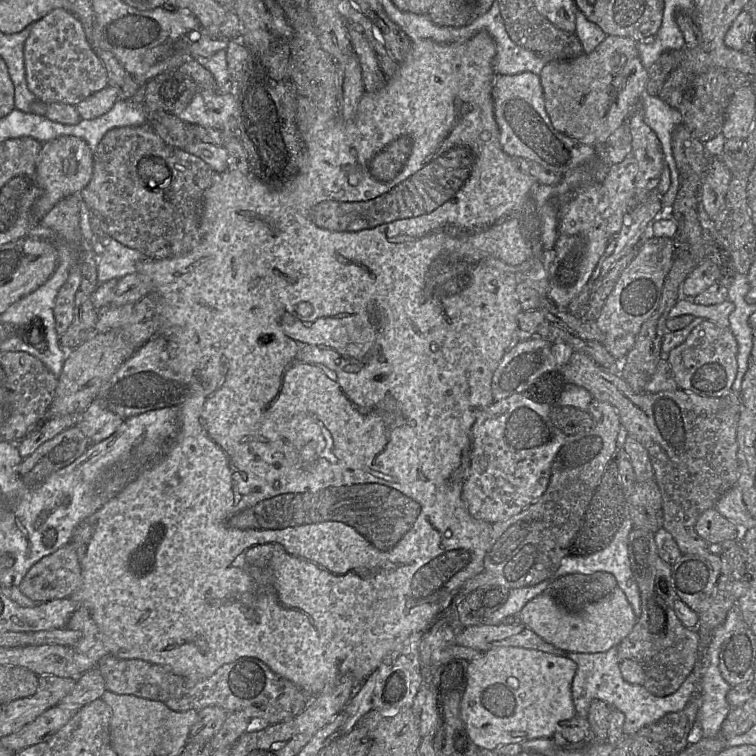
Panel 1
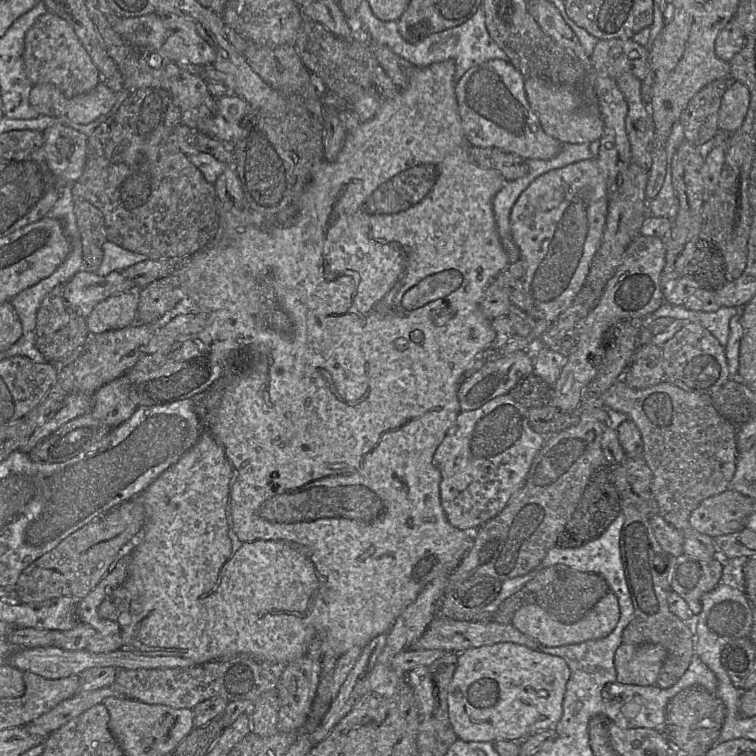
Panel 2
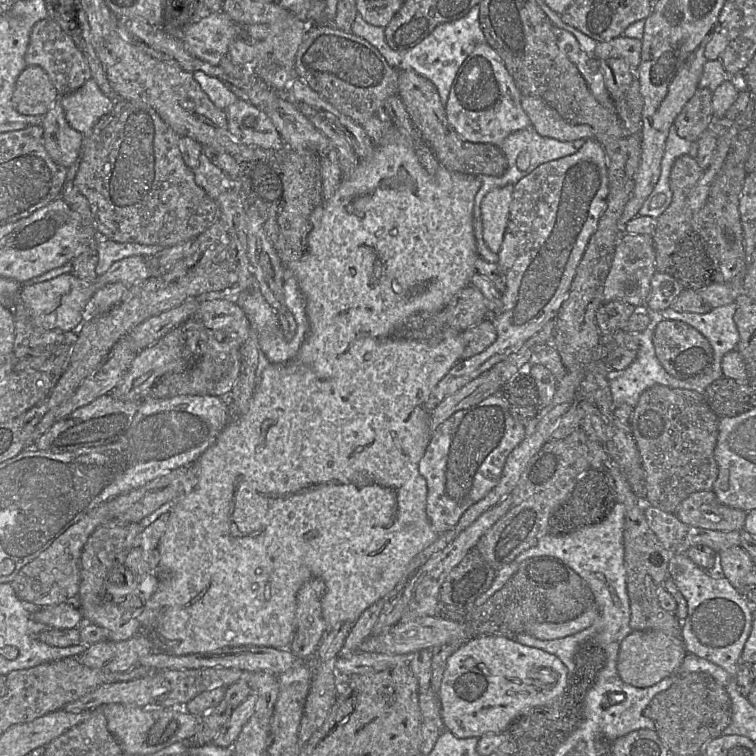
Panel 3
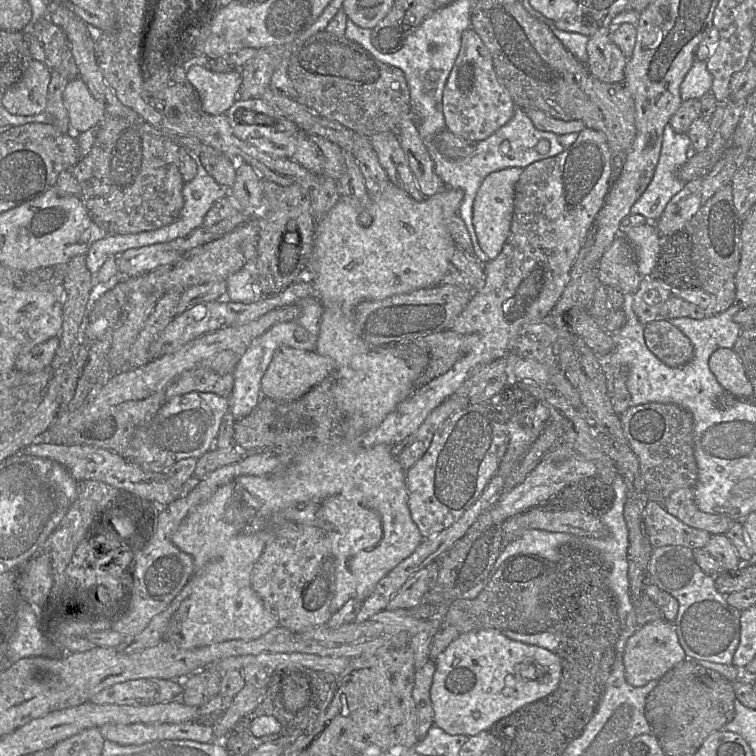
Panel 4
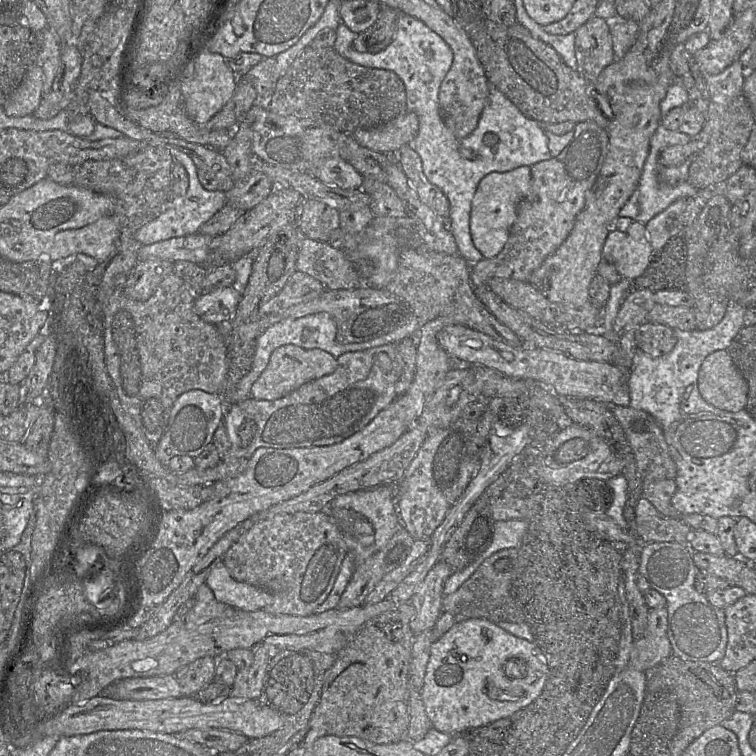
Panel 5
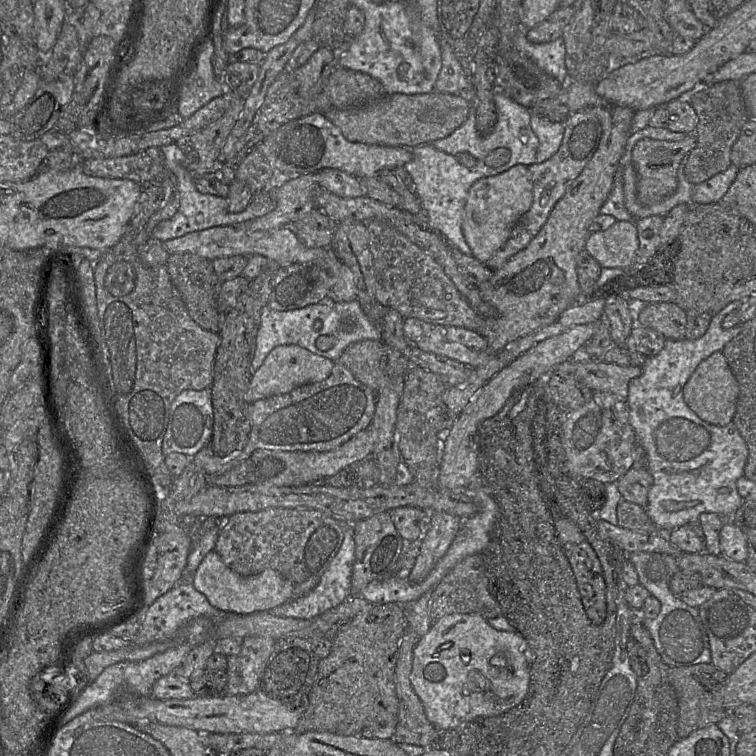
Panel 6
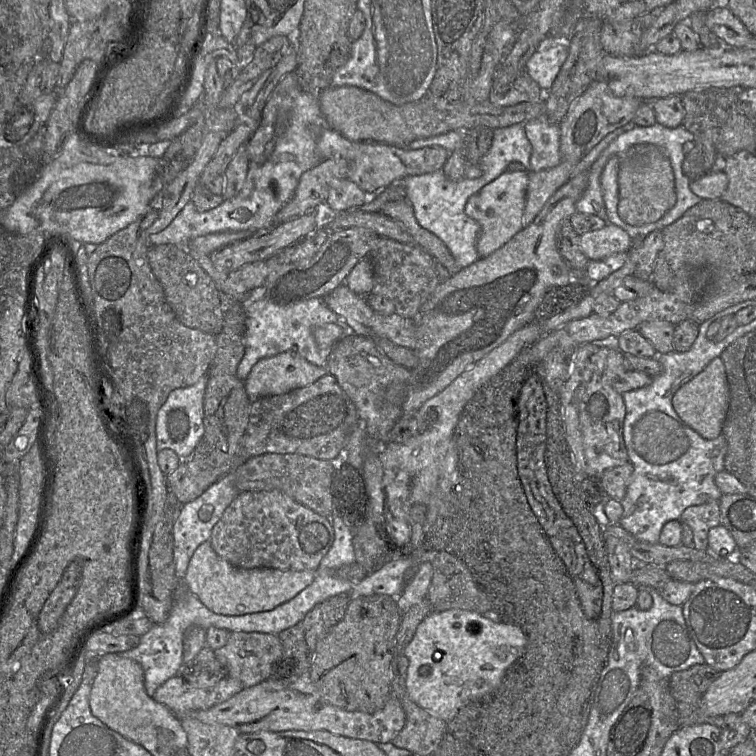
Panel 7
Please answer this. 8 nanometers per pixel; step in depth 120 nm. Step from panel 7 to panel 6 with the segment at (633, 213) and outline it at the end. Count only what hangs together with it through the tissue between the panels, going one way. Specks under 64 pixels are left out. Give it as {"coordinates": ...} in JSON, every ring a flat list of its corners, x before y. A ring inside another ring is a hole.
{"coordinates":[[694,134,682,141,661,141,643,139,635,144,631,152,631,160,635,170,635,185,638,201,642,205,660,202,674,193,677,188,677,170,685,156,696,147,697,138]]}

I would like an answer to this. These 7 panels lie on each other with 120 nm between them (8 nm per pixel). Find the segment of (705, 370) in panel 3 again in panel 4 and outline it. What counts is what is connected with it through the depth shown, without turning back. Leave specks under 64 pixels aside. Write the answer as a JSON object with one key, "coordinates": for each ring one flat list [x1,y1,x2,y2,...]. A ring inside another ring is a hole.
{"coordinates":[[654,320,644,325,644,339,649,350,669,367,682,367,693,359,690,339,668,320]]}

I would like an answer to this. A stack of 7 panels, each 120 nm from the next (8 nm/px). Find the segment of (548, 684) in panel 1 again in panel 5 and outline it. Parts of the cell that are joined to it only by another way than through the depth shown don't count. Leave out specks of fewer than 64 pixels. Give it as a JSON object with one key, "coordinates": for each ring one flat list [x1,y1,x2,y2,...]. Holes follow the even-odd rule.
{"coordinates":[[474,618,454,624,431,644,420,691,432,728,441,733,458,735,511,717,541,695,549,674,545,661,545,654,540,653,536,644,513,636,488,620]]}

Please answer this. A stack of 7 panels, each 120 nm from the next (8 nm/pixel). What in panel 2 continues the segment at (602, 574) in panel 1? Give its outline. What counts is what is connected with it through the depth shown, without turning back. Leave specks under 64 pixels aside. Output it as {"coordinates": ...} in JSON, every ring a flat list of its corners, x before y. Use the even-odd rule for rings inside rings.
{"coordinates":[[563,564,548,566,539,570,520,590,506,598,493,613,492,621,511,624,513,616,522,606,533,604,544,609,553,619,573,624,584,618,608,593,609,586,599,574,581,572]]}

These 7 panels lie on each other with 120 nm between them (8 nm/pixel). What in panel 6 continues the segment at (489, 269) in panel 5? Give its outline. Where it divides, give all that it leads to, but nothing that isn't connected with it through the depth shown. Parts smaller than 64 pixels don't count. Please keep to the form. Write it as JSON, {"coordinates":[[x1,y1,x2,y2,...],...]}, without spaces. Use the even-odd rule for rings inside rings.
{"coordinates":[[574,112,564,121,563,140,556,154,542,163,528,166,533,185,533,203,513,227,510,237,486,263,495,270,503,266,511,257,526,248,546,223,556,203,563,197,570,184,581,174,597,151,602,137,602,126,593,113]]}

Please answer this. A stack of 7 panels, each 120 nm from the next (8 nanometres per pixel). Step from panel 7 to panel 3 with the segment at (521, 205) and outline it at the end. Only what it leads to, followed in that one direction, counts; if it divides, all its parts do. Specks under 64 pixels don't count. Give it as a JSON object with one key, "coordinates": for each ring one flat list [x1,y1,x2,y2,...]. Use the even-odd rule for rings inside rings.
{"coordinates":[[514,185,489,191,481,202,483,239,494,253,501,249,507,227]]}

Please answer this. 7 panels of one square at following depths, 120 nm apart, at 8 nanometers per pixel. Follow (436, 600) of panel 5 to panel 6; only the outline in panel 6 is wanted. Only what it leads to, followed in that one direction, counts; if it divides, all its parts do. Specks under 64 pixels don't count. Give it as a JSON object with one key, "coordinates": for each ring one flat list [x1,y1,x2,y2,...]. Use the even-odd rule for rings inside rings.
{"coordinates":[[429,511,427,526,417,544,418,554,409,580,420,582,433,570,446,554,459,527,460,517,444,511]]}

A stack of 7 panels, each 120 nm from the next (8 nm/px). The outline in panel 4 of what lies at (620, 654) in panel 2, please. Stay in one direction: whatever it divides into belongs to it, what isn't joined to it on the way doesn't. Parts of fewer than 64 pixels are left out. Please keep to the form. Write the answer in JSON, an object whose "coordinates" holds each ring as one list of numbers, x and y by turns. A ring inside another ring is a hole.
{"coordinates":[[663,617,639,627,628,639,623,654,625,679,631,686,644,686,652,680,659,680,686,658,673,623]]}

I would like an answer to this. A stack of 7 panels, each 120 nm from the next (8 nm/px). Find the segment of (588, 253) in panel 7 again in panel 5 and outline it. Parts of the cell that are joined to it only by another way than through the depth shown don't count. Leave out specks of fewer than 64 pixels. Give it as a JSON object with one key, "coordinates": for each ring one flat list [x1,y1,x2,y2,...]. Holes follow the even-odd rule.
{"coordinates":[[633,221,624,231,616,229,609,232,603,245,602,256,604,260,615,266,622,277,632,281,647,268,653,251,647,237,645,224]]}

